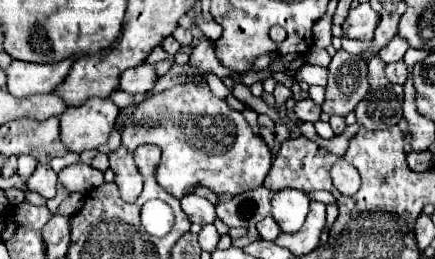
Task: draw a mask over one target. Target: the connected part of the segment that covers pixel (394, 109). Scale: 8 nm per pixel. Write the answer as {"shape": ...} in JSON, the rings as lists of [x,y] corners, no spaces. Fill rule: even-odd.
{"shape":[[[380,54],[370,56],[370,92],[360,100],[356,108],[356,122],[366,130],[388,128],[402,120],[402,100],[404,90],[400,84],[390,84],[384,76],[384,62]]]}

